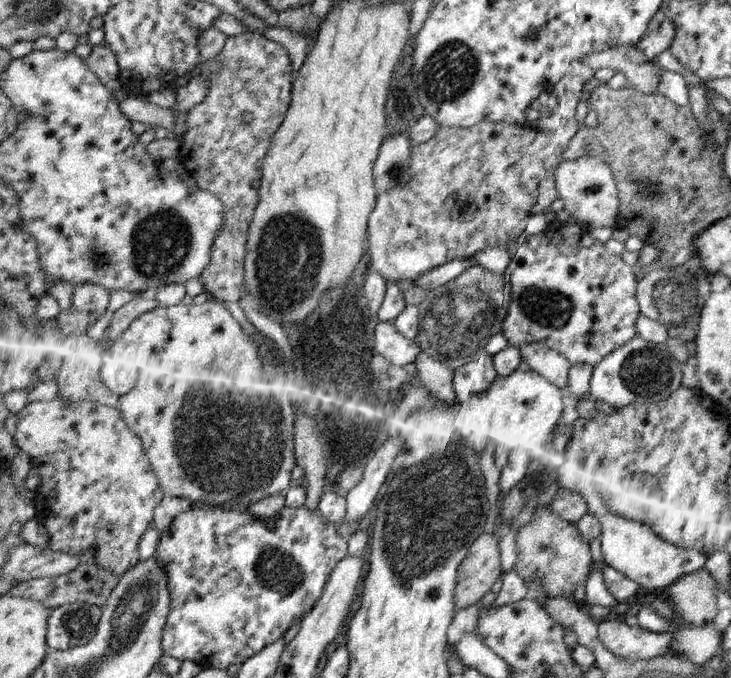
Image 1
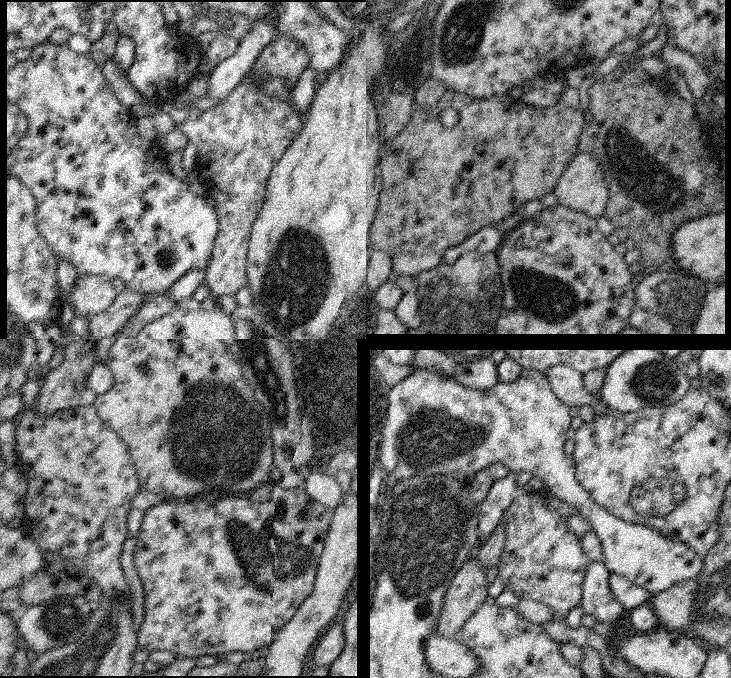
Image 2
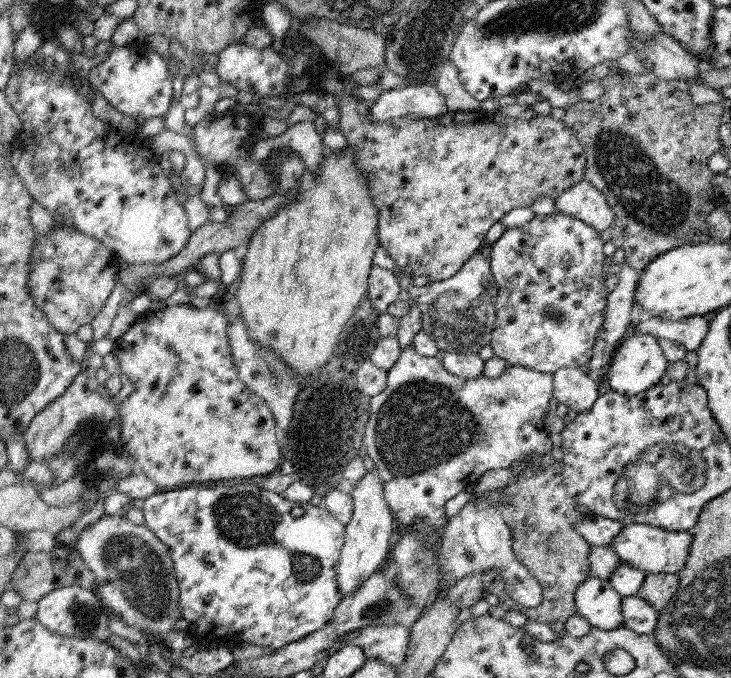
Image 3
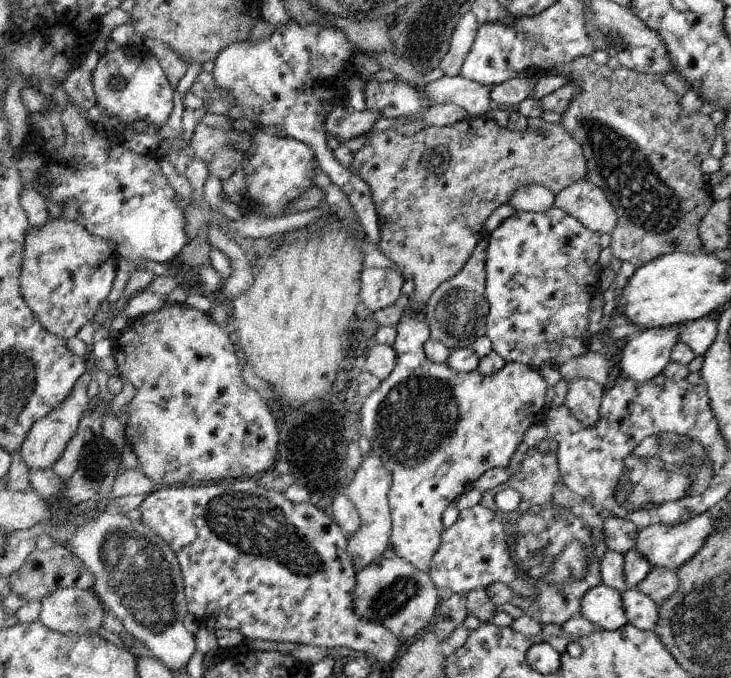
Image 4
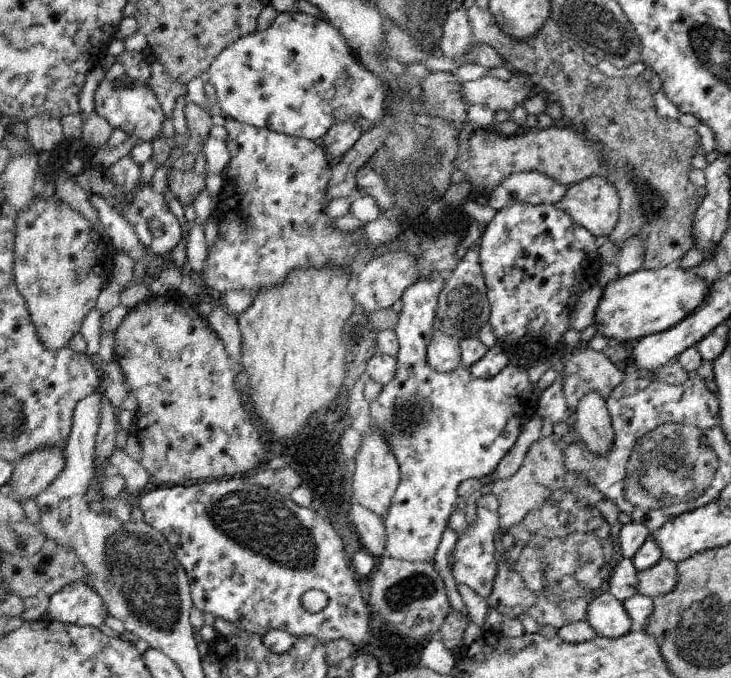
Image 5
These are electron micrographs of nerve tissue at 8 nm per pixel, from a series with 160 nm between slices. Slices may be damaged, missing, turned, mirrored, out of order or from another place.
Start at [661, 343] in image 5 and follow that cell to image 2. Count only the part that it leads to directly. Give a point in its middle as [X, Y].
[641, 378]

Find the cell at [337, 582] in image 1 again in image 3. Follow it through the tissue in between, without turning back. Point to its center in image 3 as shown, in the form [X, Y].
[369, 532]

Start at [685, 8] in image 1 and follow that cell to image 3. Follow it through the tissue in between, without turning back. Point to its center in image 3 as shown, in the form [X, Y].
[730, 35]

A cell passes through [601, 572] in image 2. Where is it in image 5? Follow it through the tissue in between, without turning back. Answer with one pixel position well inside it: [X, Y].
[608, 615]

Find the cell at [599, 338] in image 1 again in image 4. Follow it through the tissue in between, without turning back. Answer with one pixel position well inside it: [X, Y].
[543, 269]

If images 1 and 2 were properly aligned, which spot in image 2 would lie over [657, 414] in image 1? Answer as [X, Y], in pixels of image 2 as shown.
[666, 424]

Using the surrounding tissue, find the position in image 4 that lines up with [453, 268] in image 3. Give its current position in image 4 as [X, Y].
[453, 268]

